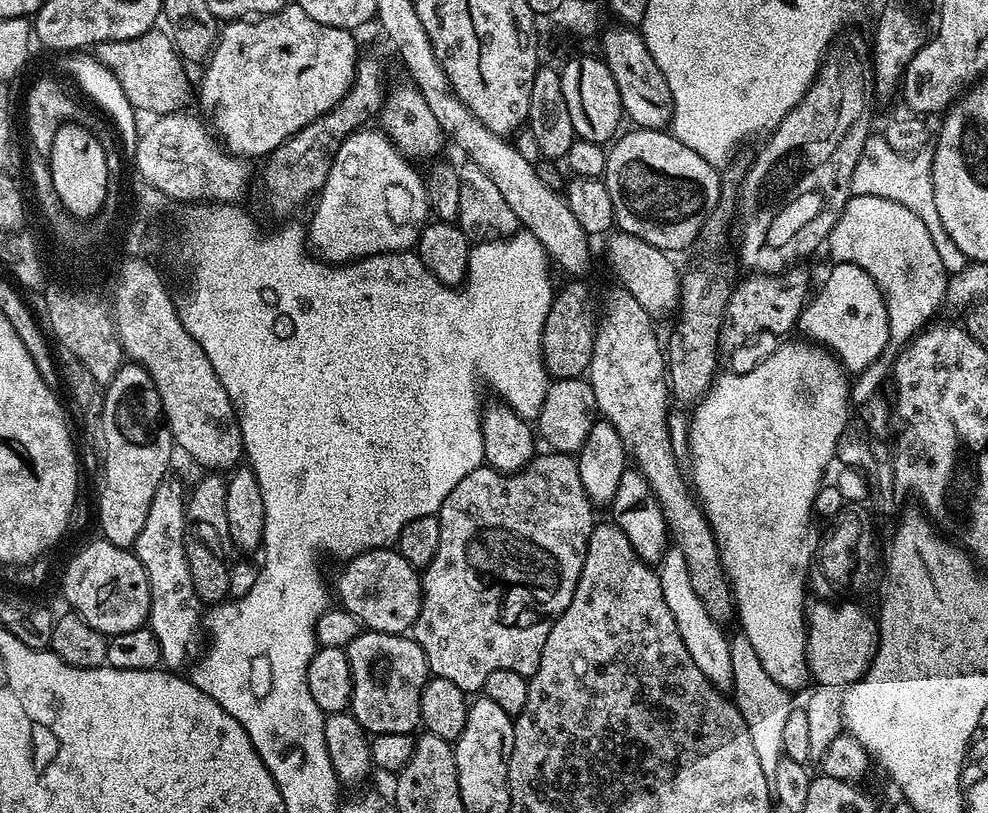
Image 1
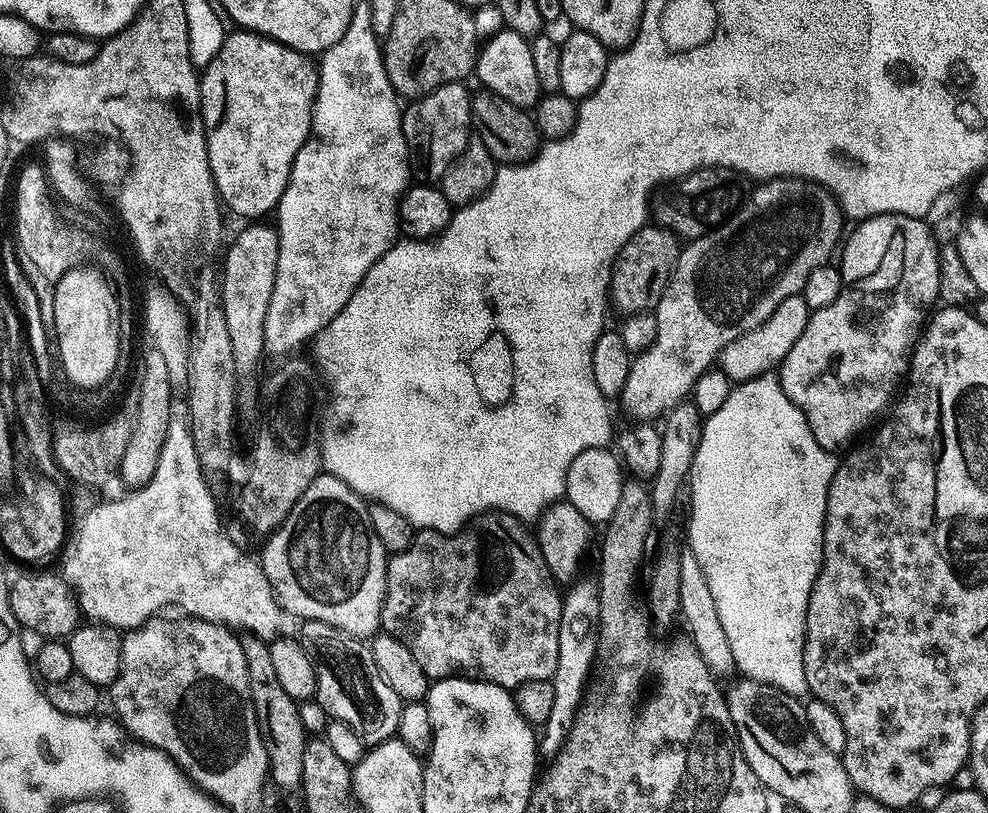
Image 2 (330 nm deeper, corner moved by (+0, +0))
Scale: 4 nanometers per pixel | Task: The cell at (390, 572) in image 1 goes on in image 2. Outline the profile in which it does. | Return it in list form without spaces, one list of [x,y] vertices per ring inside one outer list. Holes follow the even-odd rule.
[[[321,474],[306,486],[306,494],[298,498],[294,510],[267,537],[264,553],[259,553],[260,565],[285,613],[297,616],[297,621],[317,620],[351,636],[371,638],[380,628],[380,611],[386,594],[386,574],[389,553],[384,551],[374,526],[370,526],[368,504],[346,482],[337,476]]]

